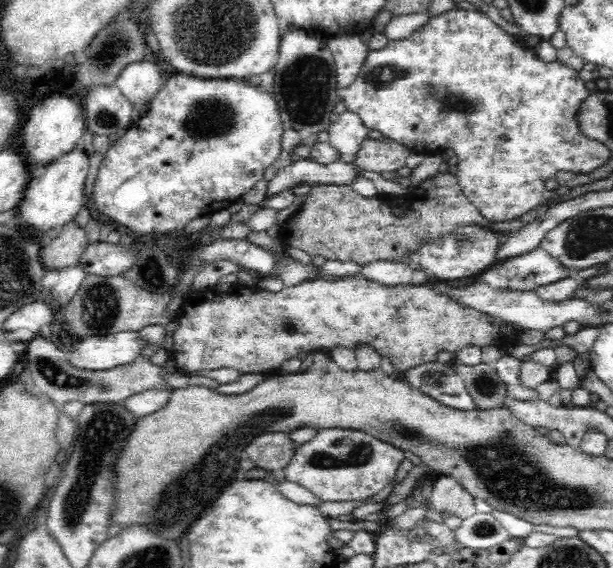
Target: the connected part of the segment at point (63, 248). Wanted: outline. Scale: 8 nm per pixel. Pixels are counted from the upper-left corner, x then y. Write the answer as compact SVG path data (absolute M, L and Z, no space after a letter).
M71 221L60 229L58 237L40 250L40 263L45 271L73 268L80 265L82 254L89 246L85 229Z

